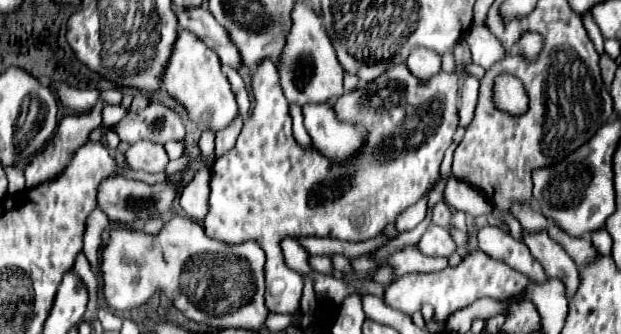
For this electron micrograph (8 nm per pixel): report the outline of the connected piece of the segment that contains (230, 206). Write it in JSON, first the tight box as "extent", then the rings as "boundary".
{"extent":[204,62,458,312],"boundary":[[[262,62],[252,76],[254,110],[244,122],[236,146],[220,156],[212,166],[210,180],[210,210],[204,218],[204,230],[208,236],[226,240],[228,244],[240,244],[242,240],[254,238],[266,252],[266,304],[272,312],[296,312],[300,308],[304,280],[301,274],[285,264],[280,242],[284,236],[318,236],[338,238],[348,242],[364,242],[378,236],[388,224],[394,224],[398,214],[414,206],[426,190],[436,182],[440,174],[440,162],[444,150],[450,146],[458,126],[458,76],[440,72],[430,80],[422,82],[410,74],[406,64],[392,66],[386,74],[372,82],[370,88],[344,94],[334,102],[334,110],[342,120],[366,124],[368,142],[362,150],[360,162],[350,162],[344,172],[332,172],[334,164],[324,158],[318,150],[302,150],[292,135],[292,120],[289,103],[280,87],[280,76],[276,66]]]}

